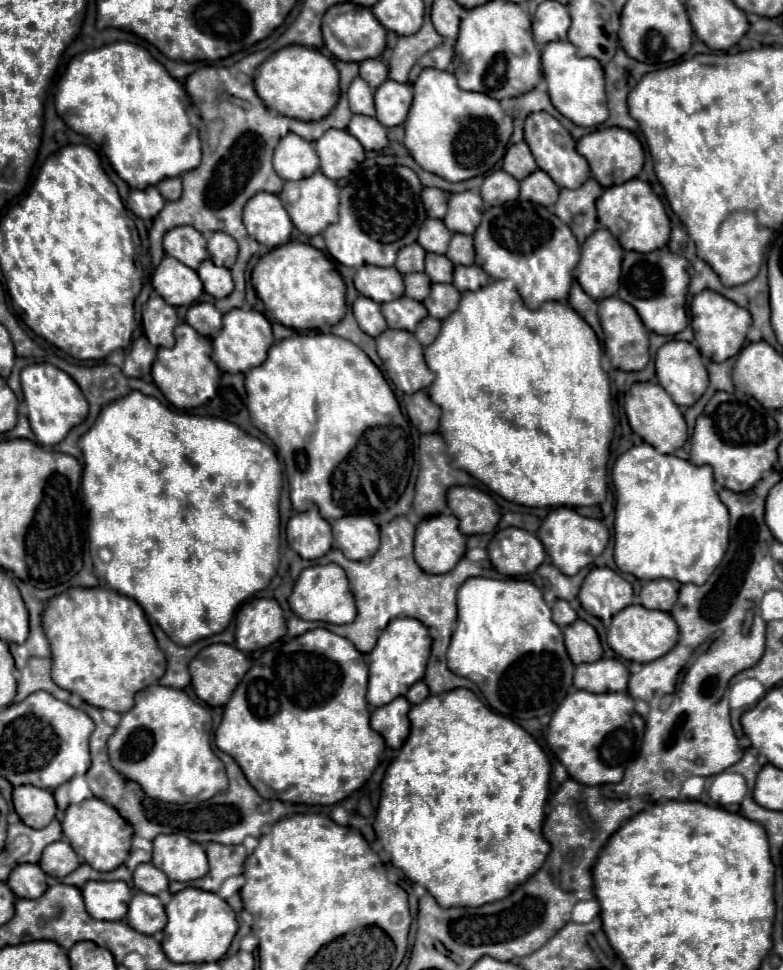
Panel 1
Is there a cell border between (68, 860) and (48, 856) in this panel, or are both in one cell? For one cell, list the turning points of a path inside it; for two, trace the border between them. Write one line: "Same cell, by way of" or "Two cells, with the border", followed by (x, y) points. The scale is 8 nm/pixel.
Same cell, by way of (64, 856)

